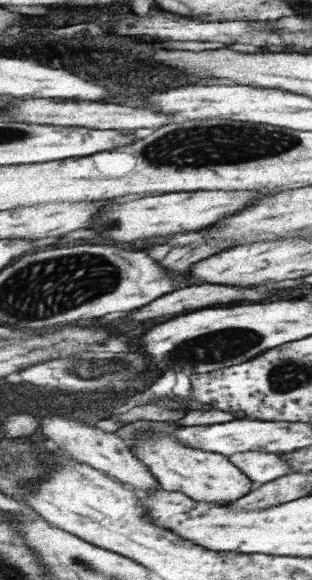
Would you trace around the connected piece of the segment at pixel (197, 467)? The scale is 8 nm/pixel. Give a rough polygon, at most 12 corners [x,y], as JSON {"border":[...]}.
{"border":[[142,432],[131,449],[160,487],[230,503],[257,486],[226,455]]}

